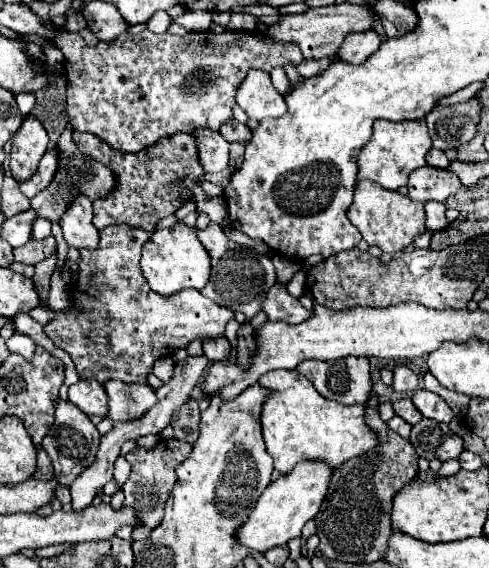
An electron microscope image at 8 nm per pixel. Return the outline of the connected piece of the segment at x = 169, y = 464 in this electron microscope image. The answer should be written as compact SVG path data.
M171 438L171 440L161 440L153 448L153 452L135 448L125 456L127 462L131 464L131 474L129 474L129 480L123 484L123 492L125 492L123 506L135 510L139 526L157 528L161 524L165 500L167 500L169 492L173 490L173 484L177 482L175 468L177 468L177 464L181 464L181 460L185 460L189 456L189 450L193 450L193 448L187 442Z

